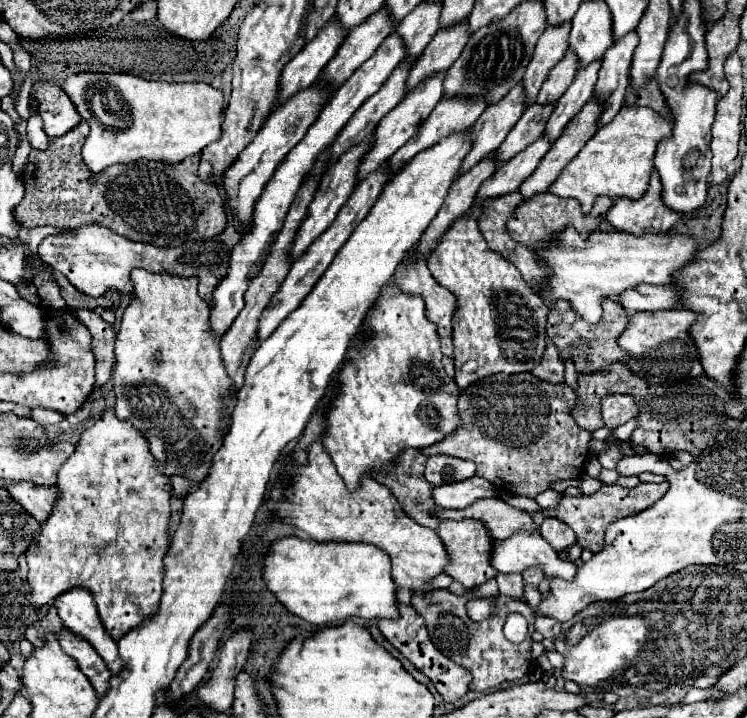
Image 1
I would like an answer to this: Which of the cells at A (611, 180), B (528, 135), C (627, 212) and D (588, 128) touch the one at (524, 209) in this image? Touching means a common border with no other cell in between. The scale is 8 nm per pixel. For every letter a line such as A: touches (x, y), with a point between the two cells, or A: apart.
A: touches (579, 201)
B: apart
C: touches (609, 207)
D: touches (536, 194)

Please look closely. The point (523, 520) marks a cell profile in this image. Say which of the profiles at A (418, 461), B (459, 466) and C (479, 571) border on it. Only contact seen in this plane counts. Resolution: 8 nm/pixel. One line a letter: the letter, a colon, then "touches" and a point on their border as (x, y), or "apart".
A: touches (432, 512)
B: apart
C: touches (471, 518)

